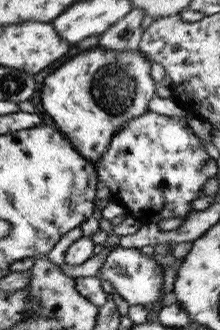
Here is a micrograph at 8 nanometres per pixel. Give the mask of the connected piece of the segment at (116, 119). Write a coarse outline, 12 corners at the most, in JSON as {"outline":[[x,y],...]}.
{"outline":[[97,45],[46,76],[42,108],[83,157],[149,111],[142,51]]}

